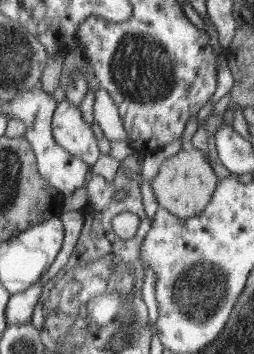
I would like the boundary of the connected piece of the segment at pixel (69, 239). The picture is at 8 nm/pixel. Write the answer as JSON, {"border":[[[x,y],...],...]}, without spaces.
{"border":[[[64,209],[59,213],[58,222],[63,225],[65,230],[63,245],[61,245],[61,249],[57,254],[55,261],[51,264],[49,270],[38,280],[38,282],[43,286],[55,278],[57,273],[59,273],[61,269],[67,264],[67,261],[69,261],[69,257],[77,244],[78,238],[83,228],[85,218],[82,211],[69,211]]]}

